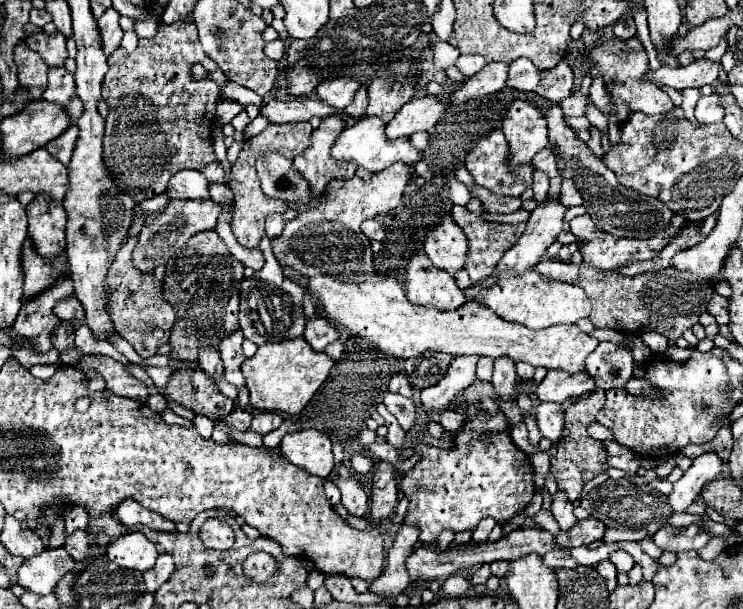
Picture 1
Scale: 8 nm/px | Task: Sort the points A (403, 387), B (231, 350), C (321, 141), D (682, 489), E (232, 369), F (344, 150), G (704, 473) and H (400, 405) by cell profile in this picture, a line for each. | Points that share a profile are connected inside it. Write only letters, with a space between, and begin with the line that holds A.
A
B E
C
D G
F
H

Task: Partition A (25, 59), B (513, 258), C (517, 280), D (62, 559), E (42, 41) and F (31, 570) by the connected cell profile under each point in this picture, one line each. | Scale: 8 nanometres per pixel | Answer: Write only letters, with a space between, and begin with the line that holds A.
A
B
C
D F
E

